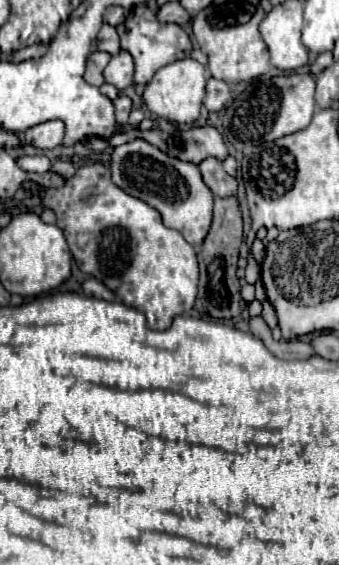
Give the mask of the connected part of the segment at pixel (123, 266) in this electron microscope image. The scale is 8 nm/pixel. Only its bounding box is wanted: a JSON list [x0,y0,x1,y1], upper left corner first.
[23,164,199,330]

